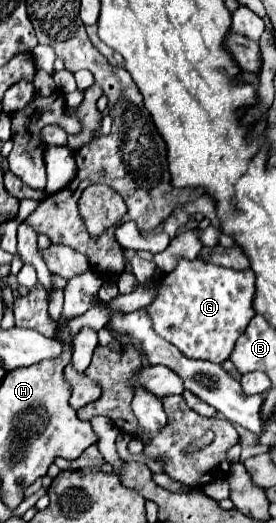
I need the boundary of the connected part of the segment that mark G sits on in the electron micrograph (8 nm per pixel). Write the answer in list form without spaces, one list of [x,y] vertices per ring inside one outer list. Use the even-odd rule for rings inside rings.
[[[178,260],[176,270],[162,276],[158,292],[146,312],[158,336],[174,344],[186,358],[224,362],[228,360],[238,336],[254,318],[254,272],[228,270],[202,260]]]

